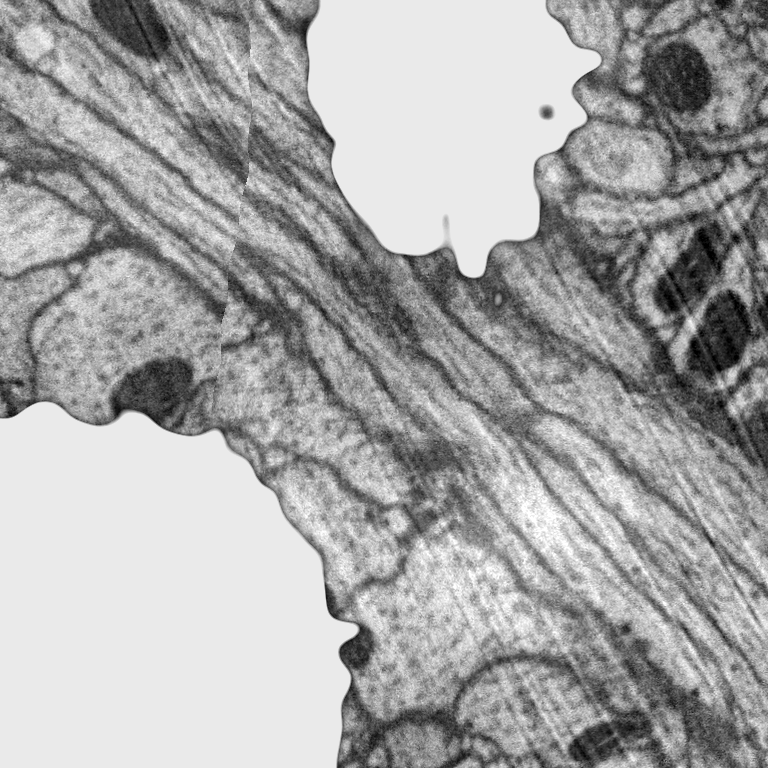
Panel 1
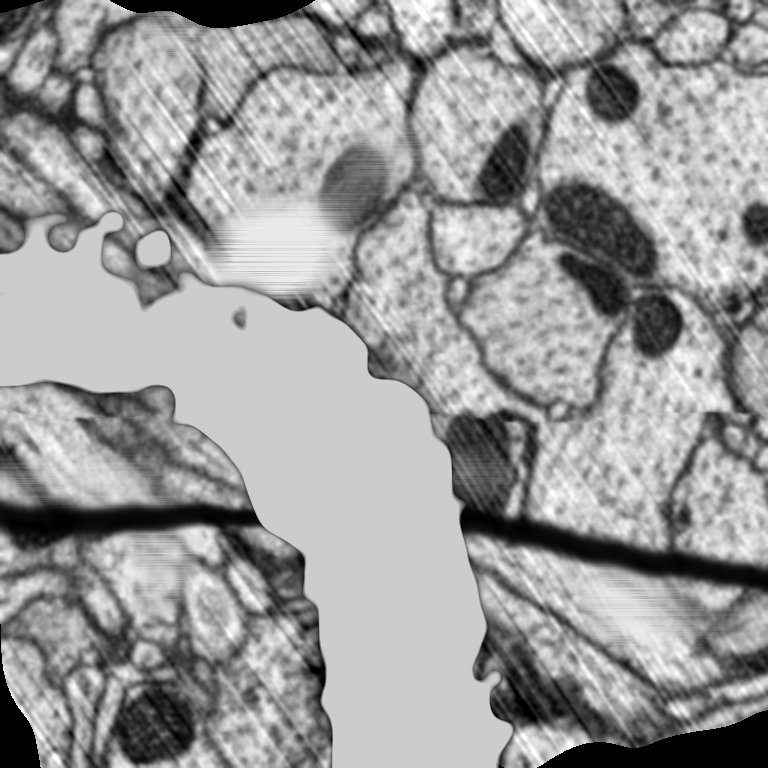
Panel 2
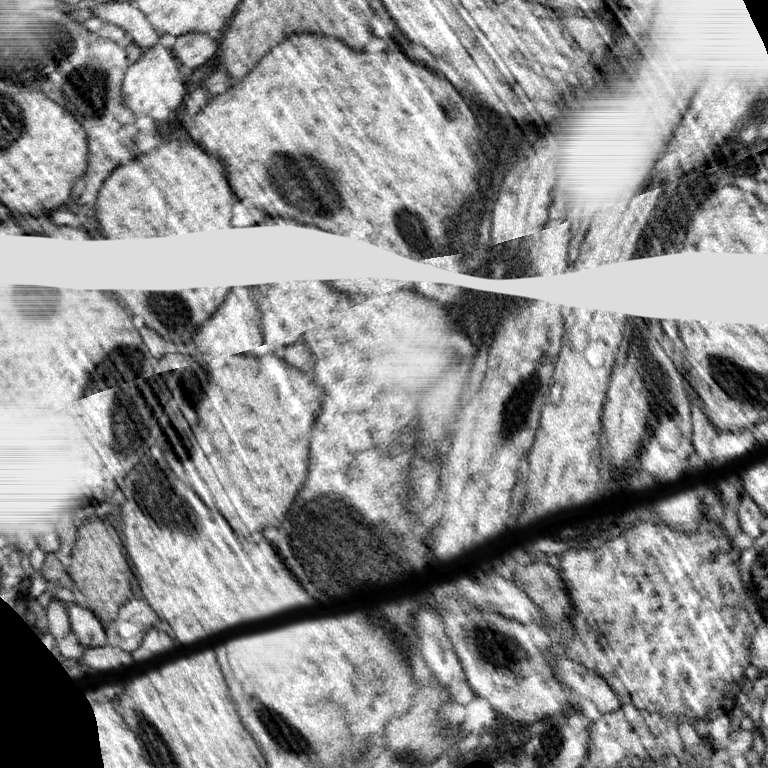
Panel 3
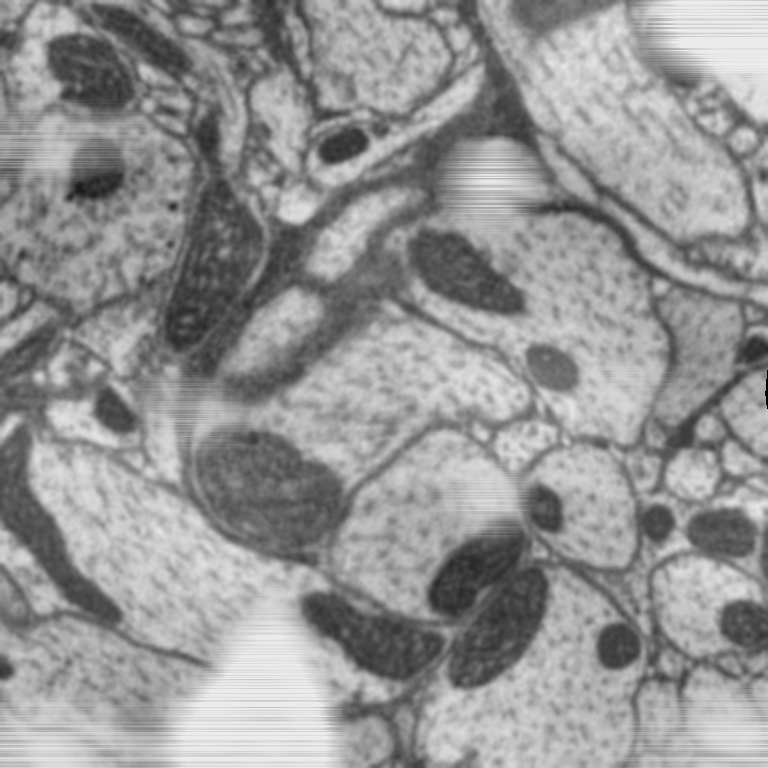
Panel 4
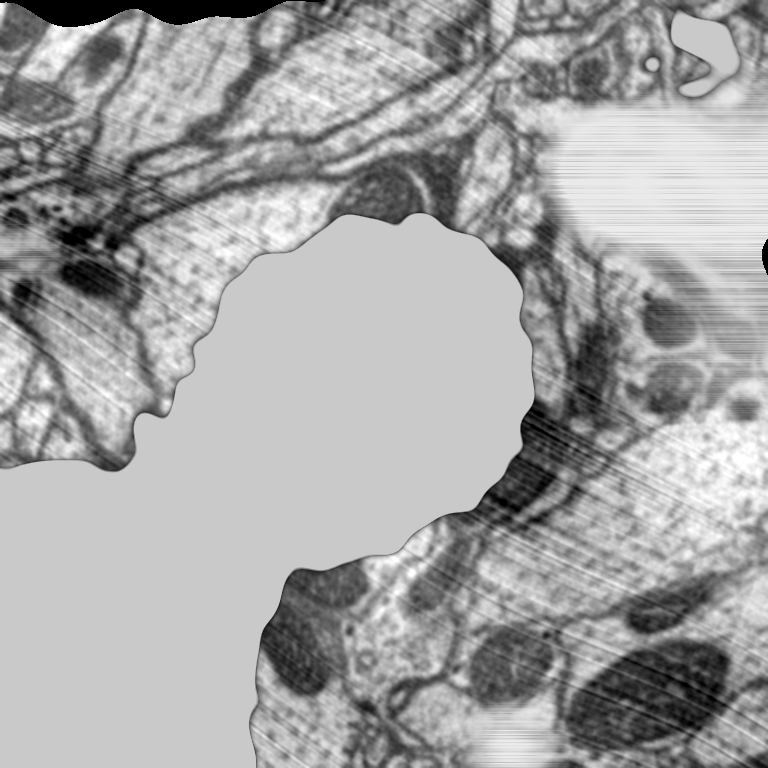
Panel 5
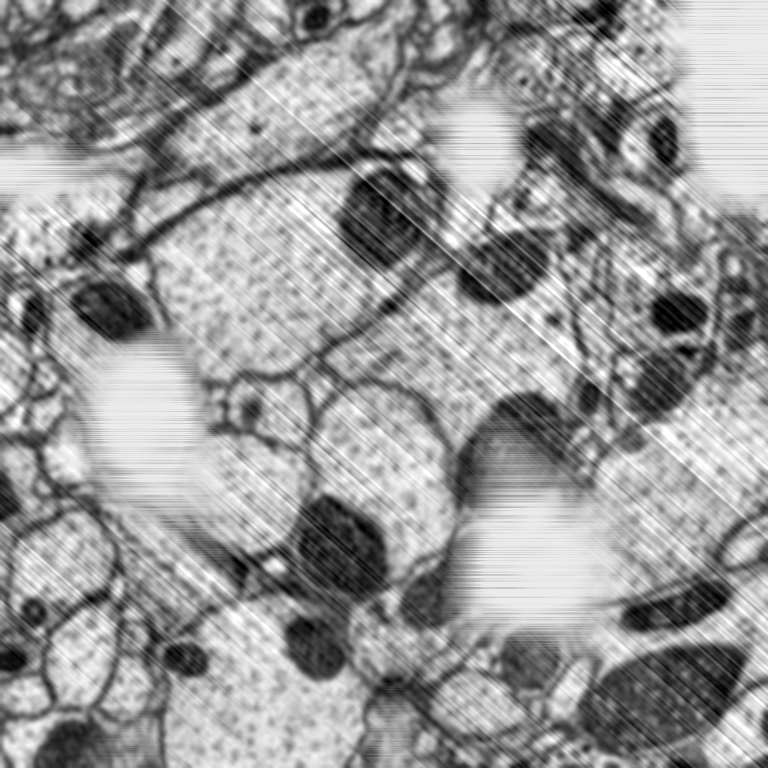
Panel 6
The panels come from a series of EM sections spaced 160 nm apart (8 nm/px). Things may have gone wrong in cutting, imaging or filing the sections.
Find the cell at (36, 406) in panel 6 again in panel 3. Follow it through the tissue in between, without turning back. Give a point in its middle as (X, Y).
(135, 24)

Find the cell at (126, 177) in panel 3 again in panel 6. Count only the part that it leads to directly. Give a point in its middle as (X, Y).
(246, 494)

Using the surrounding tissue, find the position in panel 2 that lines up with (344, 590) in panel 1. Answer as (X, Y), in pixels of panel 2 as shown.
(610, 316)

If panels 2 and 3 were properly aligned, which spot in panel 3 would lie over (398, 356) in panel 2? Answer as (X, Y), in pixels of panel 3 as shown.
(378, 373)

